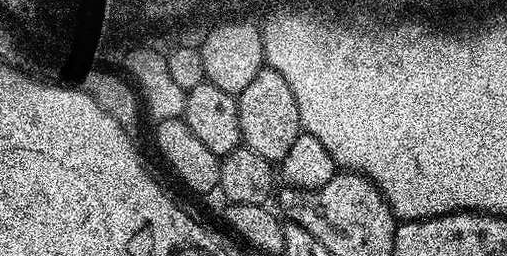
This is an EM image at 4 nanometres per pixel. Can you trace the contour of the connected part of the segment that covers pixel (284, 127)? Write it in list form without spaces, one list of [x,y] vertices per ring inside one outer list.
[[[268,65],[262,67],[255,81],[251,81],[251,85],[247,85],[247,89],[243,89],[237,96],[237,108],[242,144],[259,153],[259,157],[269,163],[280,164],[281,159],[287,157],[291,145],[295,145],[295,137],[303,133],[299,121],[299,105],[295,103],[295,93],[283,79],[283,73]]]

